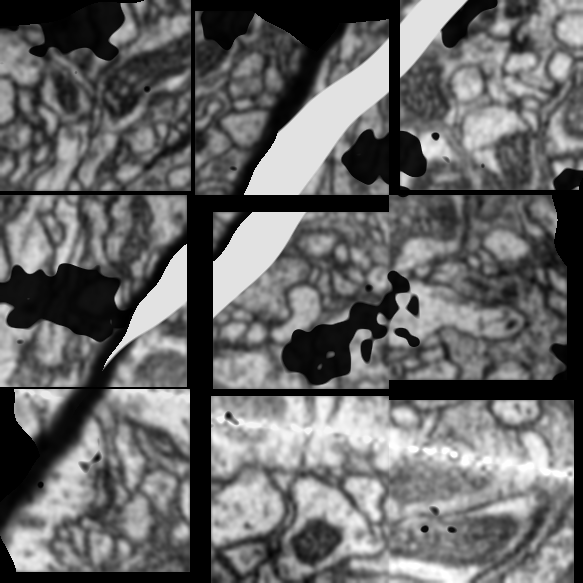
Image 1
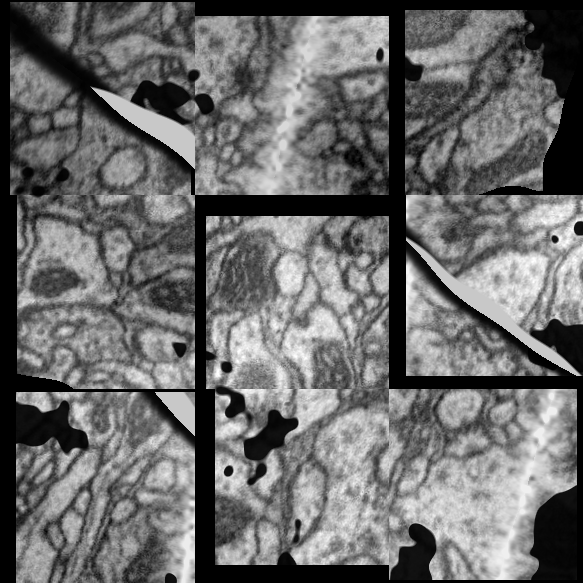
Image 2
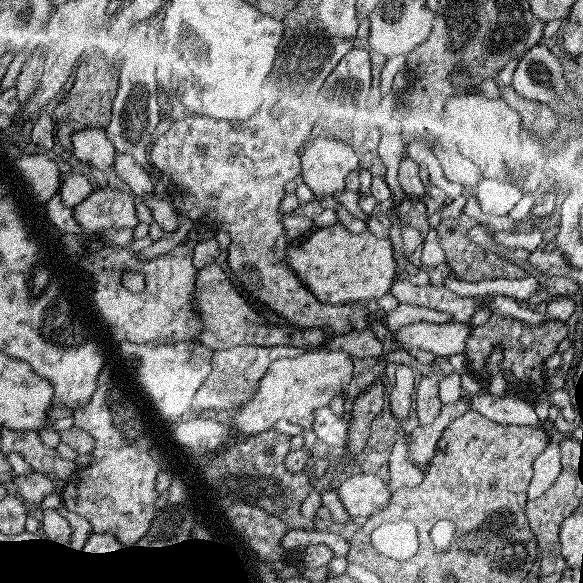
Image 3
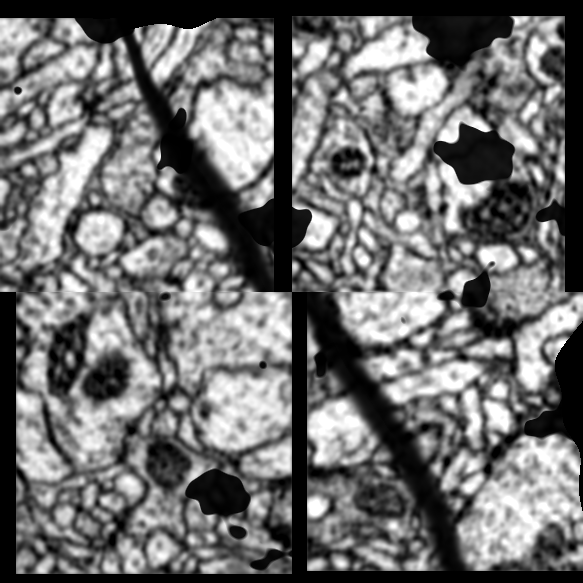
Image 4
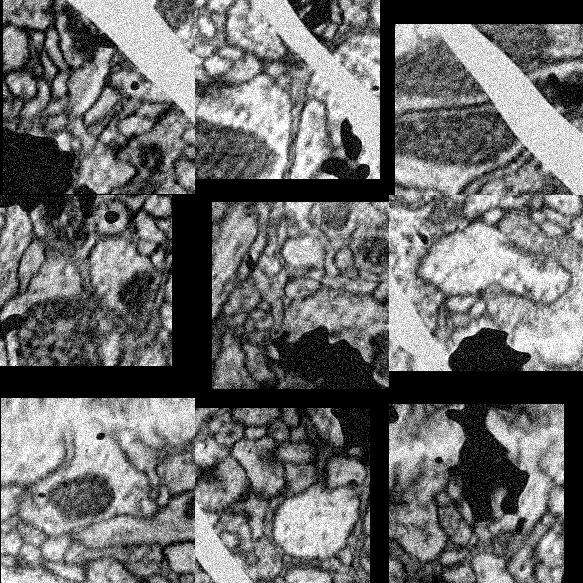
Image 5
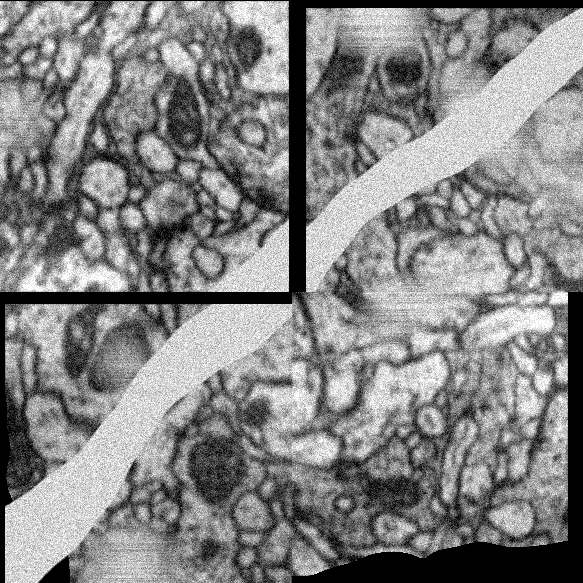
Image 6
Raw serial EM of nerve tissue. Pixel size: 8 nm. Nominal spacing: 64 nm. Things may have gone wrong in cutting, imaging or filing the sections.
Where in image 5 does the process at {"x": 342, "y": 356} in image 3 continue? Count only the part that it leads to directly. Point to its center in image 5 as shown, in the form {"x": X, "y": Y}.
{"x": 99, "y": 484}

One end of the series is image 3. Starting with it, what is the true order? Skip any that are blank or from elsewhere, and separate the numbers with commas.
3, 6, 4, 2, 1, 5

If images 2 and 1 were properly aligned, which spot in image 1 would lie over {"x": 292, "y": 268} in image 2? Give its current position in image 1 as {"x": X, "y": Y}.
{"x": 461, "y": 81}

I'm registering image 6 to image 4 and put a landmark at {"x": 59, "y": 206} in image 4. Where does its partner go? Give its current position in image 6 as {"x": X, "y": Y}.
{"x": 69, "y": 156}

